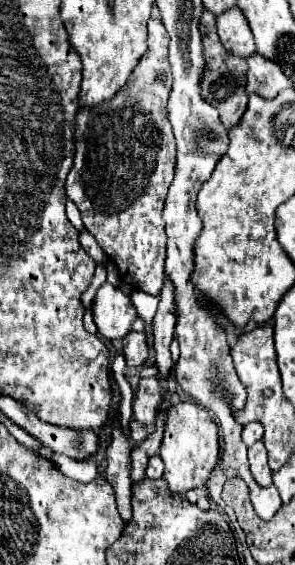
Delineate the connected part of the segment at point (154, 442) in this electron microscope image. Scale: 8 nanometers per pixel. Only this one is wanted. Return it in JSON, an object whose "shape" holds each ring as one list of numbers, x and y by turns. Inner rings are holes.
{"shape":[[162,414,158,416,158,422,156,422,156,432,150,434,150,438,146,438,146,442,138,444,132,448,132,472,130,472,130,478,132,478,132,484,138,484,146,478,146,466,148,466,148,460,150,456,158,454,160,450,160,444,162,444]]}

